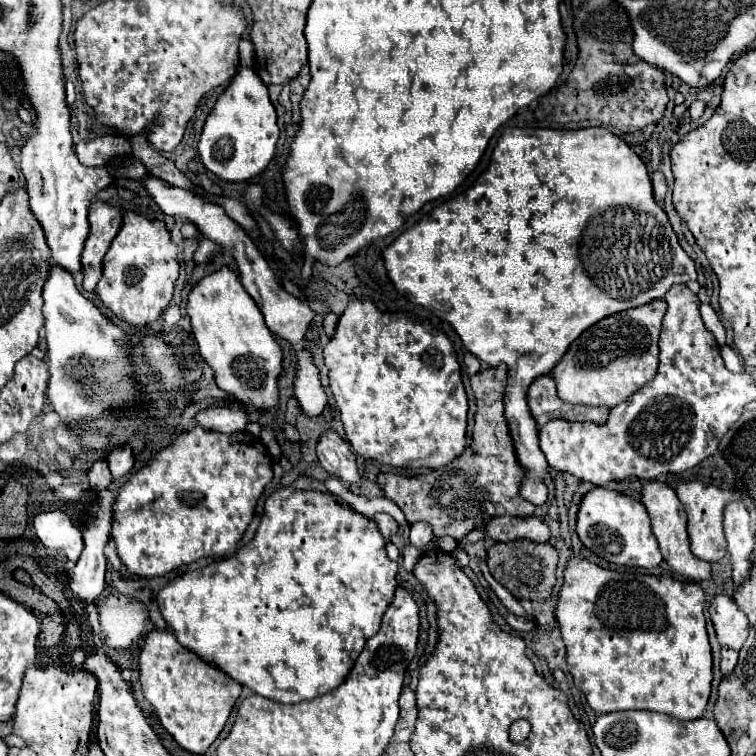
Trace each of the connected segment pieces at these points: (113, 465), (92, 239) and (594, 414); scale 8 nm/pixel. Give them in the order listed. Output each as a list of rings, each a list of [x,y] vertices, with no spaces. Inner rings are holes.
[[[123,444],[123,448],[117,446],[115,450],[111,450],[111,452],[107,454],[107,462],[109,462],[109,470],[111,470],[111,474],[113,474],[113,480],[121,480],[121,478],[127,476],[129,470],[133,468],[135,456],[133,456],[131,448],[129,448],[127,444]]]
[[[113,206],[89,208],[89,236],[85,240],[85,250],[81,254],[81,268],[83,268],[83,288],[87,292],[95,292],[95,286],[101,278],[103,256],[109,250],[111,240],[117,236],[121,228],[121,210]]]
[[[541,376],[537,378],[527,392],[527,402],[529,402],[529,412],[537,422],[537,430],[541,430],[547,422],[561,418],[567,422],[595,422],[595,424],[605,424],[609,416],[609,408],[599,406],[571,406],[569,402],[563,402],[557,396],[555,382],[551,376]]]

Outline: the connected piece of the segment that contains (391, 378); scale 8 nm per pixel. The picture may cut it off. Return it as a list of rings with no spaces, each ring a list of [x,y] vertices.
[[[356,300],[348,304],[343,316],[337,322],[335,334],[333,338],[327,342],[327,346],[323,348],[323,356],[325,356],[325,364],[329,368],[329,380],[331,380],[331,390],[333,396],[337,400],[337,408],[341,412],[341,420],[345,424],[345,434],[349,444],[353,446],[353,452],[367,458],[367,460],[375,460],[379,464],[389,464],[389,466],[397,466],[397,468],[439,468],[449,464],[451,460],[455,460],[463,448],[465,448],[465,428],[467,428],[467,394],[461,382],[461,370],[459,370],[459,362],[457,362],[457,354],[453,350],[451,340],[435,330],[433,326],[421,322],[421,320],[413,320],[403,312],[379,312],[371,302],[367,300]]]

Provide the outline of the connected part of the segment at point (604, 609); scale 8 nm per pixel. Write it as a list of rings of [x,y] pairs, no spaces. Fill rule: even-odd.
[[[573,556],[565,568],[555,620],[567,648],[569,672],[597,714],[653,710],[679,720],[705,714],[713,656],[705,628],[705,594],[697,582],[605,570]]]

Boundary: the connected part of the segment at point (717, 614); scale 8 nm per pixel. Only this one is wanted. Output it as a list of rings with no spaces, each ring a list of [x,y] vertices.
[[[715,596],[709,606],[711,620],[715,624],[715,632],[721,646],[731,646],[733,650],[739,650],[749,632],[749,618],[747,614],[735,604],[731,596]]]

